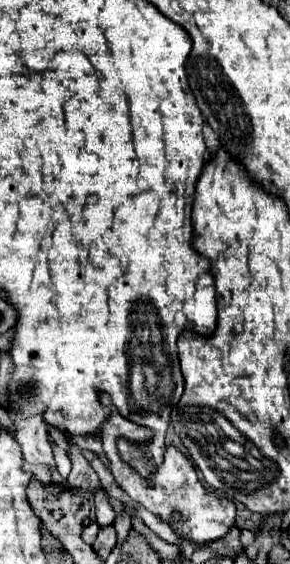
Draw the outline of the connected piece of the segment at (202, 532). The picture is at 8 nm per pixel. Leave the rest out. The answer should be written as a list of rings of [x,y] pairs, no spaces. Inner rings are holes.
[[[112,413],[110,421],[106,421],[104,431],[102,431],[104,453],[110,459],[112,475],[116,479],[118,487],[122,487],[144,509],[148,509],[150,513],[154,513],[156,517],[166,521],[178,537],[184,537],[186,541],[190,541],[196,547],[206,547],[206,545],[222,539],[234,527],[234,523],[236,523],[234,501],[224,497],[224,495],[218,495],[214,491],[208,491],[200,483],[192,463],[180,453],[180,449],[176,449],[176,447],[166,449],[164,463],[158,467],[158,473],[154,473],[156,487],[150,489],[146,485],[146,481],[142,481],[142,477],[138,477],[138,473],[134,473],[134,469],[128,469],[128,465],[120,459],[120,453],[118,453],[118,447],[116,447],[118,437],[126,437],[128,441],[150,441],[150,429],[142,429],[140,425],[134,425],[132,421],[126,421],[122,415]],[[174,511],[180,511],[180,521],[176,521],[176,523],[172,521]]]

